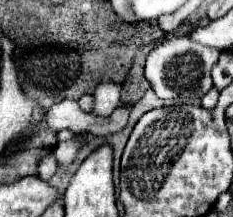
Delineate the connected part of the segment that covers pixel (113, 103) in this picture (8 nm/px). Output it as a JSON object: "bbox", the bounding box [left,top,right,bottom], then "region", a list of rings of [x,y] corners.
{"bbox":[92,83,122,117],"region":[[[102,83],[94,91],[94,109],[92,115],[110,117],[110,113],[118,107],[122,95],[122,85],[118,83]]]}

